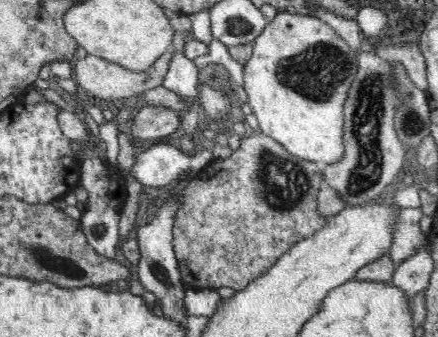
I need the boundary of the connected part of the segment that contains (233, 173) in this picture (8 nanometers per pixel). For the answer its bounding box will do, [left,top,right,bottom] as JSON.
[169,134,325,292]

